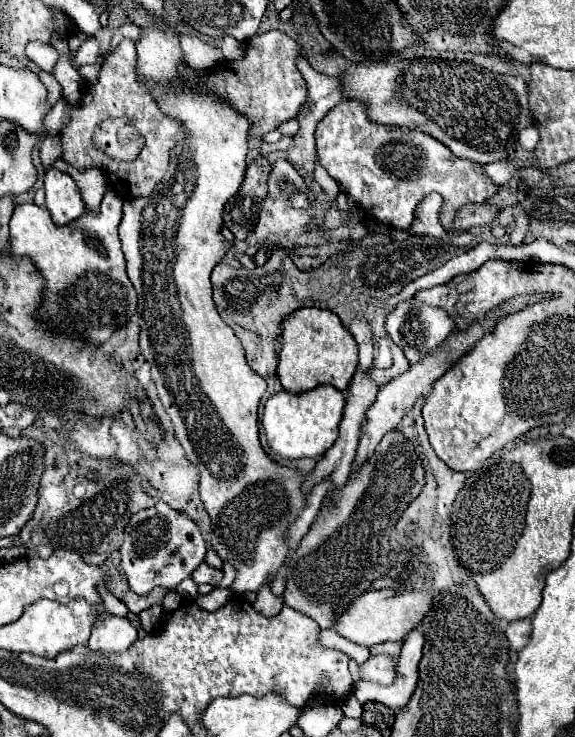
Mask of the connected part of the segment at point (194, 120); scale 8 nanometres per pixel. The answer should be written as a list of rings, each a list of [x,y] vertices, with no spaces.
[[[142,28],[142,34],[140,34],[140,40],[136,42],[136,50],[138,50],[138,74],[140,74],[140,80],[142,84],[148,86],[150,94],[158,100],[160,108],[164,114],[172,116],[172,118],[178,118],[184,128],[188,130],[190,138],[182,144],[178,144],[174,150],[172,150],[172,162],[170,162],[170,168],[166,172],[166,176],[162,178],[162,182],[156,186],[156,190],[152,192],[150,198],[142,198],[142,200],[126,200],[124,202],[124,218],[122,218],[122,224],[120,224],[120,240],[122,240],[122,250],[124,250],[124,256],[126,256],[126,264],[128,264],[128,278],[130,282],[134,284],[136,292],[138,292],[138,314],[140,314],[140,350],[142,354],[146,356],[146,360],[152,364],[152,380],[158,388],[158,398],[162,400],[168,416],[170,416],[170,422],[174,426],[174,434],[178,438],[178,442],[182,444],[182,448],[186,450],[186,456],[188,460],[200,470],[200,492],[202,492],[202,502],[212,518],[212,532],[210,532],[210,544],[212,548],[218,552],[218,556],[224,560],[224,562],[230,562],[236,570],[278,570],[284,560],[286,560],[286,544],[284,544],[284,532],[288,528],[288,524],[298,516],[298,512],[304,508],[304,496],[300,492],[300,484],[302,484],[302,478],[296,474],[296,470],[292,468],[286,468],[286,466],[278,466],[274,464],[266,452],[262,450],[260,446],[260,440],[258,440],[258,420],[256,420],[256,408],[260,404],[260,398],[266,390],[266,382],[264,378],[260,378],[256,372],[252,372],[252,368],[246,364],[246,358],[244,358],[244,350],[242,350],[242,344],[240,340],[236,338],[234,330],[220,318],[214,302],[212,302],[212,284],[210,284],[210,272],[212,268],[222,260],[222,256],[226,254],[226,250],[230,248],[230,244],[220,236],[220,226],[222,226],[222,210],[224,210],[224,204],[238,192],[242,180],[244,180],[244,172],[246,172],[246,156],[248,153],[248,126],[250,122],[240,116],[238,112],[234,112],[230,108],[230,104],[218,100],[216,96],[210,96],[208,92],[200,92],[200,86],[188,86],[180,80],[180,70],[182,66],[186,66],[184,62],[184,54],[180,50],[180,44],[178,44],[178,36],[176,34],[166,34],[166,32],[160,32],[160,30],[154,30],[154,28]]]

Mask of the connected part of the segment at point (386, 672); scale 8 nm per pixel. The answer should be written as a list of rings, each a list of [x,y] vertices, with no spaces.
[[[384,654],[370,656],[360,666],[360,674],[362,674],[362,680],[372,680],[382,686],[388,686],[394,682],[394,666],[396,666],[396,660],[390,656],[384,656]]]

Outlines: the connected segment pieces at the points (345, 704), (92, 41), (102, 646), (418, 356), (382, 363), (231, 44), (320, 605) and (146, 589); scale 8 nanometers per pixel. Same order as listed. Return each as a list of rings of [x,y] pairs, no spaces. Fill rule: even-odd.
[[[350,692],[350,696],[348,698],[344,698],[342,700],[342,712],[344,712],[344,716],[350,716],[350,718],[360,718],[362,716],[362,708],[360,708],[360,702],[356,700],[356,696]]]
[[[88,38],[76,52],[74,68],[80,68],[82,64],[96,64],[98,56],[100,56],[100,42],[96,38]]]
[[[104,616],[100,624],[92,628],[88,648],[94,652],[124,652],[136,640],[136,628],[128,618]]]
[[[414,298],[400,302],[386,318],[388,336],[392,338],[392,342],[396,346],[402,348],[402,352],[410,364],[416,364],[422,360],[422,356],[428,356],[430,352],[438,350],[444,344],[444,340],[450,336],[452,330],[454,330],[454,322],[452,322],[452,318],[448,318],[448,314],[444,310],[432,308],[426,304],[418,304]]]
[[[382,336],[376,342],[376,356],[374,356],[374,368],[390,368],[393,364],[392,352],[388,346],[388,338]]]
[[[224,36],[224,38],[222,38],[220,50],[222,50],[225,60],[229,62],[234,61],[234,58],[238,58],[238,56],[242,56],[242,44],[236,42],[236,40],[230,38],[230,36]]]
[[[400,428],[390,432],[376,448],[372,460],[334,494],[336,508],[320,510],[300,548],[288,560],[284,604],[316,620],[320,628],[330,628],[332,618],[390,568],[388,536],[424,486],[424,468],[418,454],[420,440],[414,442],[412,438],[418,438],[418,434],[404,436]]]
[[[160,502],[132,516],[124,530],[124,544],[120,546],[120,554],[120,566],[126,574],[130,590],[138,596],[146,596],[156,586],[176,590],[184,578],[192,576],[192,572],[204,562],[206,542],[200,534],[200,528],[190,518]]]

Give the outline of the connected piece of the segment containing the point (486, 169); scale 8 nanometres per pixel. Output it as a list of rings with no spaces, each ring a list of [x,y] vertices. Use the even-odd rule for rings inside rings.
[[[494,162],[494,164],[484,164],[482,172],[488,180],[496,182],[496,184],[508,184],[510,182],[510,174],[522,166],[530,166],[532,162],[516,162],[516,164],[508,164],[508,162]]]

